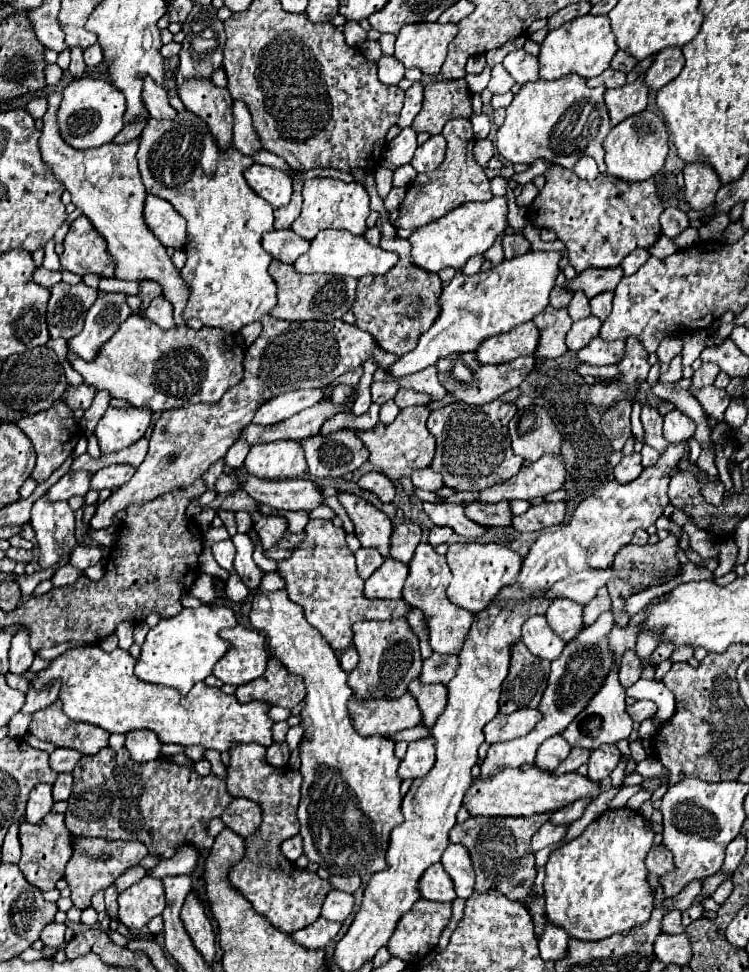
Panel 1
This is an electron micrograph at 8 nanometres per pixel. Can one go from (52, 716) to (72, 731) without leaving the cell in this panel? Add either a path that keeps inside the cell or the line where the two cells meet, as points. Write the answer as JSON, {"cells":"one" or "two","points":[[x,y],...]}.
{"cells":"one","points":[[55,732]]}

